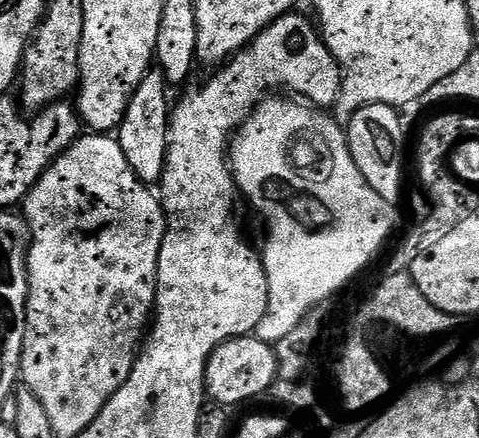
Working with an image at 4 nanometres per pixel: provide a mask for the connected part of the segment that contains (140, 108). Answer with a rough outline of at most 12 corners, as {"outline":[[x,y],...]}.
{"outline":[[150,68],[117,130],[141,180],[160,182],[169,148],[169,84]]}

